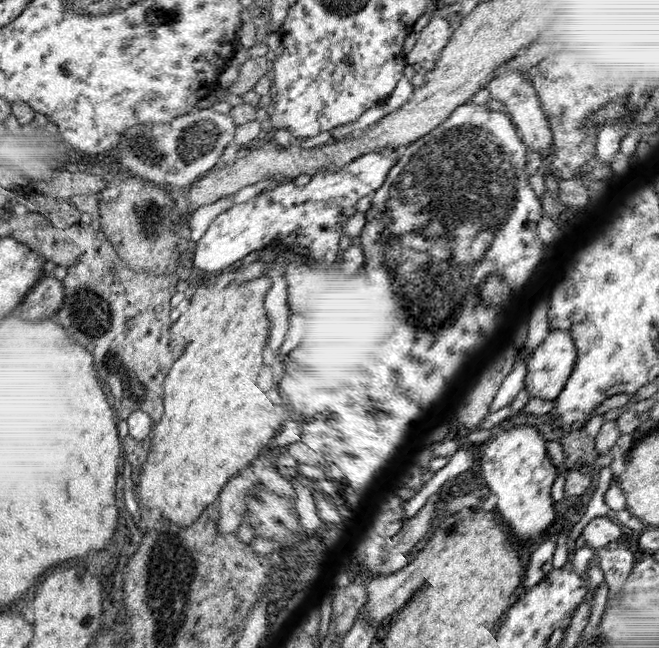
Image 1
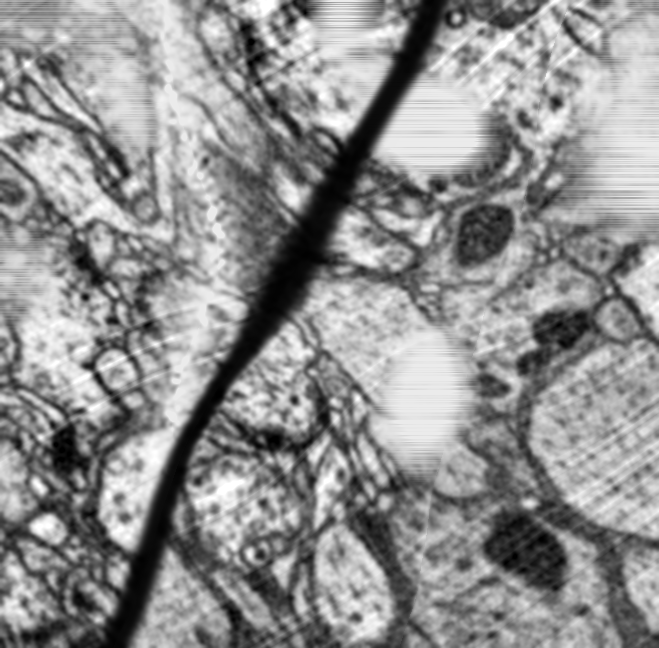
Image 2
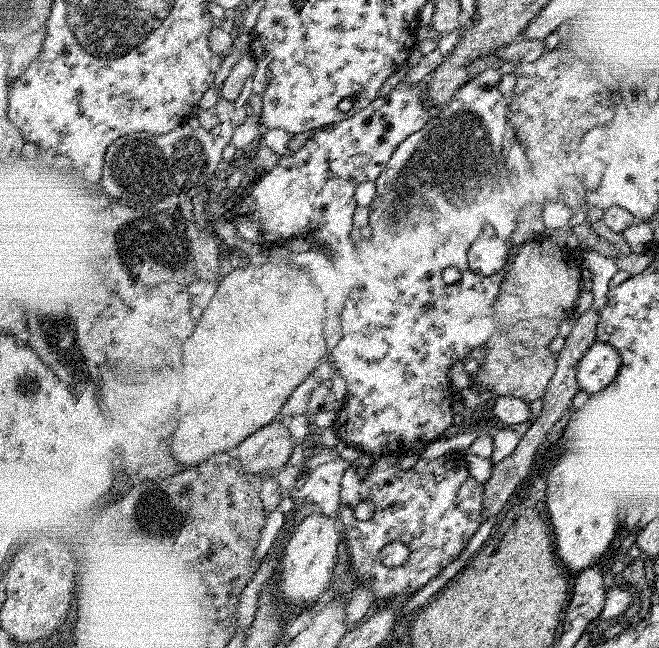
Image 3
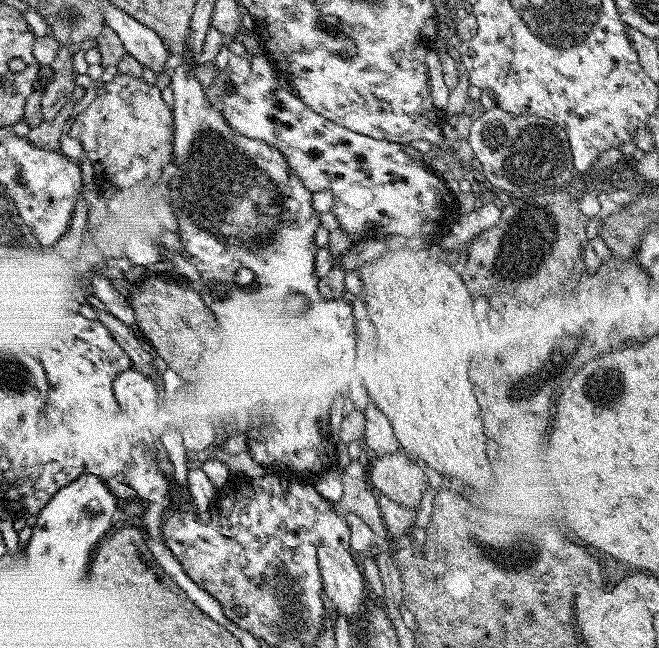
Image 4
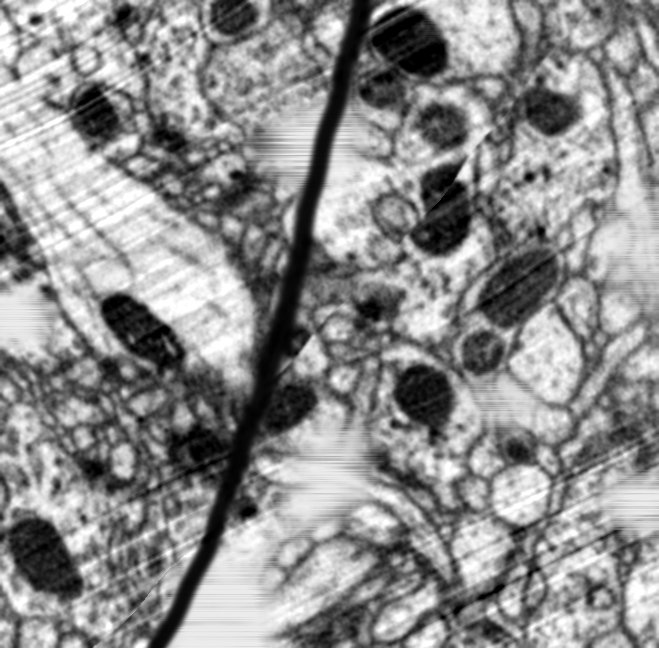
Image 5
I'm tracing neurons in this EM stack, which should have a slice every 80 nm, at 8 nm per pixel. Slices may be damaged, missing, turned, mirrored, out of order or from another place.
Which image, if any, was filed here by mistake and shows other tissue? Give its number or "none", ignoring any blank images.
5

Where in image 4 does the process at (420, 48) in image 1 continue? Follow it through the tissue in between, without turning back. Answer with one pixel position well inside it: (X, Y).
(225, 16)

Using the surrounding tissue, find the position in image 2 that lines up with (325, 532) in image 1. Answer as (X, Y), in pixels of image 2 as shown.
(346, 459)

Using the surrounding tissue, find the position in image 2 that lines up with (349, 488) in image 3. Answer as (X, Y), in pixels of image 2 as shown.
(310, 479)

